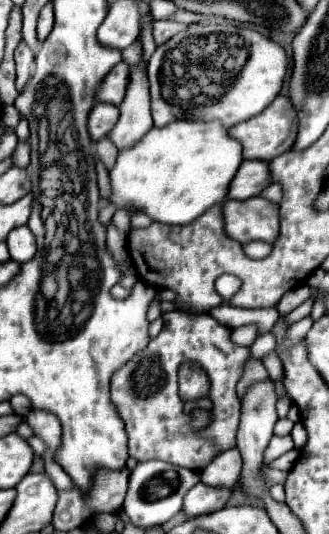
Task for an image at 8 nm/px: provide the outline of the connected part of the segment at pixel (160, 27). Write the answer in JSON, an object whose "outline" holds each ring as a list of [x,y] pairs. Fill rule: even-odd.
{"outline":[[[156,20],[152,26],[152,34],[154,34],[154,42],[160,46],[166,40],[170,40],[174,34],[186,30],[186,24],[178,24],[174,20]]]}

